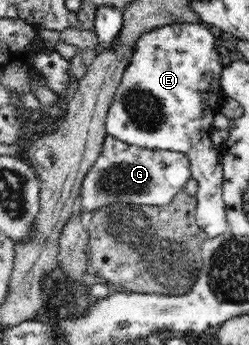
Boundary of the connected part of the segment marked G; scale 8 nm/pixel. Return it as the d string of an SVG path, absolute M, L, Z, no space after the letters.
M107 134L99 157L82 181L78 198L80 213L84 220L90 220L103 207L117 204L169 206L191 178L189 158L185 154L132 146Z

